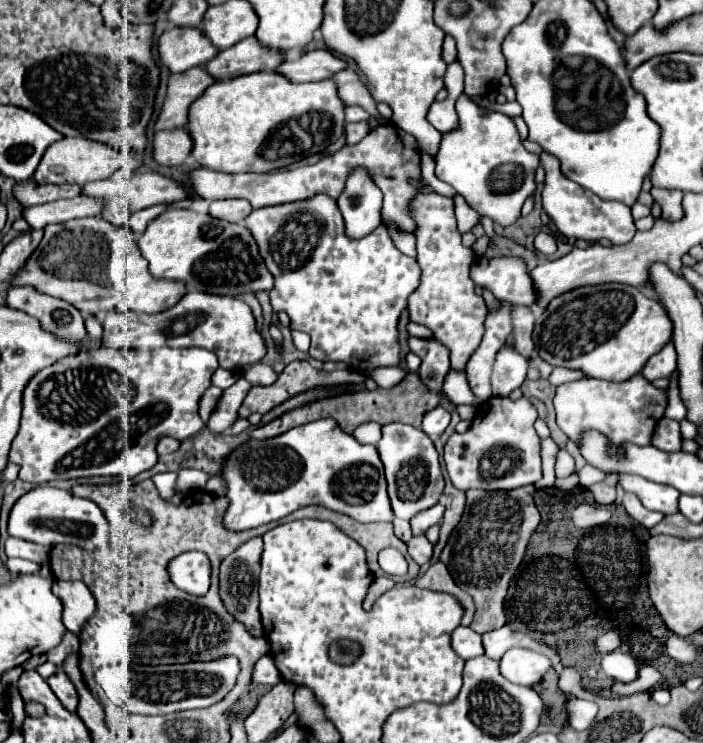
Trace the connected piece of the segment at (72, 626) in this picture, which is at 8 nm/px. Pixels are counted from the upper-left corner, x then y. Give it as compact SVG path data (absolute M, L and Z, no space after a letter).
M54 580L52 585L54 595L63 603L63 623L67 631L79 635L87 619L95 613L95 601L91 591L82 581Z

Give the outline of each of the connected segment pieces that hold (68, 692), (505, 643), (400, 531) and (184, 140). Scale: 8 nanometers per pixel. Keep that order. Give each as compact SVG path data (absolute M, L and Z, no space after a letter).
M57 671L53 677L47 679L49 687L53 689L53 693L61 699L63 707L71 713L75 713L75 707L77 707L77 691L75 691L75 685L71 683L71 679L67 677L65 671Z
M507 625L501 627L501 629L495 629L491 633L485 633L483 635L483 647L485 647L485 655L489 659L501 659L503 653L511 647L527 647L527 649L537 649L537 651L545 651L553 663L559 663L559 657L555 653L555 649L539 643L539 641L533 641L531 637L523 635L523 633L513 633Z
M395 518L393 521L394 533L404 543L407 543L412 537L412 531L409 521Z
M171 129L171 131L157 131L153 135L153 159L159 165L175 167L181 165L191 153L191 139L187 129Z

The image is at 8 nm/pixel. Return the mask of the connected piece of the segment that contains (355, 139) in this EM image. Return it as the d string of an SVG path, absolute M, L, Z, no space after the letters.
M369 121L347 123L347 125L345 125L345 131L347 131L347 145L359 143L359 141L369 133Z

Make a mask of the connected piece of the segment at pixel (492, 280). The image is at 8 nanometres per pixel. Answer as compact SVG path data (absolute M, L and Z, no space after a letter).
M477 257L471 265L471 279L479 287L489 287L501 301L527 307L535 305L535 285L531 285L523 257Z

